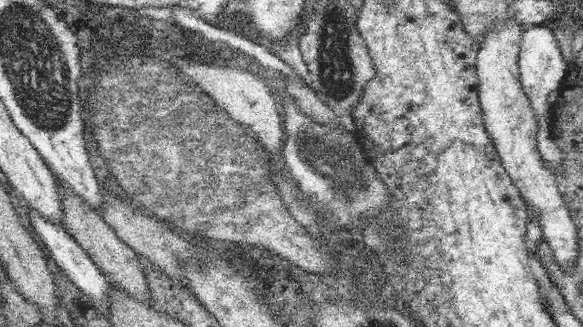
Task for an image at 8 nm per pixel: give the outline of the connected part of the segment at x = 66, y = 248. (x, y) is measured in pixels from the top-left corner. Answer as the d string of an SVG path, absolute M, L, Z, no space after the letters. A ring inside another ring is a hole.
M29 207L28 219L32 227L36 230L39 240L42 240L46 244L46 248L51 252L59 268L75 283L77 288L92 298L93 304L97 305L98 310L107 308L111 290L110 283L104 277L105 274L101 272L101 269L93 262L93 259L87 255L87 252L85 252L81 245L67 232L66 227L45 219L33 207Z

